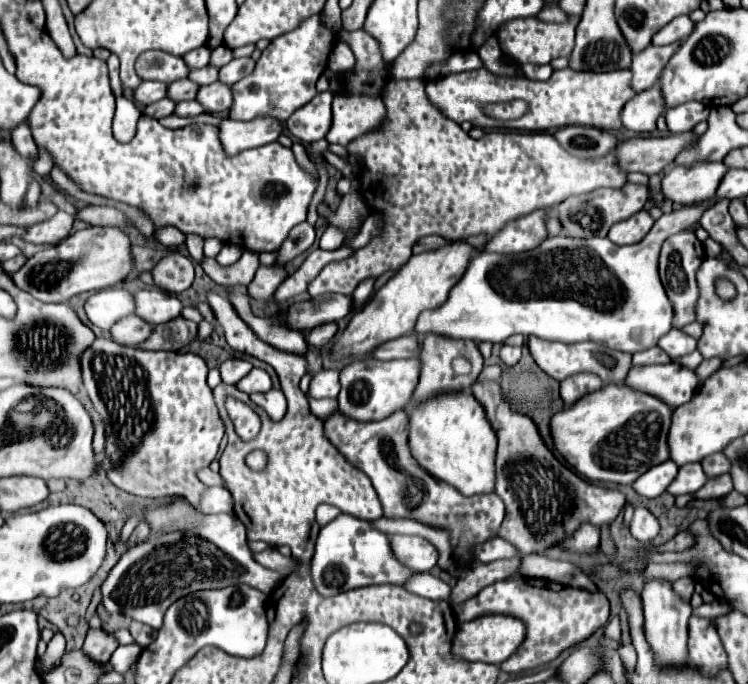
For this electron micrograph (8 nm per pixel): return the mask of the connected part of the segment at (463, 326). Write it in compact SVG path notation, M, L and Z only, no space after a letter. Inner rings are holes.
M710 198L704 202L696 202L690 206L682 206L670 214L662 214L654 228L646 234L646 238L632 246L614 246L608 238L568 238L568 236L548 236L538 248L522 252L522 254L496 254L496 252L480 252L476 254L460 282L450 290L448 300L430 312L422 312L418 318L418 332L424 336L426 332L442 332L442 336L450 338L468 338L474 342L504 342L512 334L522 336L538 336L546 340L558 340L566 344L574 342L598 342L608 348L620 352L638 352L644 348L652 348L658 344L660 336L668 334L672 328L672 304L664 292L664 286L658 276L658 252L662 242L694 226L700 216L712 208L718 200ZM558 262L574 264L576 270L568 270L572 278L566 286L556 286L556 266Z

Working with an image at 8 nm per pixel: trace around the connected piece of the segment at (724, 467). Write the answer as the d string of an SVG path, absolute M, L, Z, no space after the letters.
M722 452L706 456L706 460L702 460L700 464L702 464L702 468L704 468L704 472L706 472L708 478L716 478L716 476L728 474L730 472L730 466L732 466L730 460L726 456L722 456Z

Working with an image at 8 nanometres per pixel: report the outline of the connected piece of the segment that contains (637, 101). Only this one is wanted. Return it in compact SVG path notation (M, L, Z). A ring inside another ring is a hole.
M652 86L650 90L640 92L630 102L626 102L622 110L622 126L636 134L654 132L656 120L662 112L662 96L658 92L658 86Z

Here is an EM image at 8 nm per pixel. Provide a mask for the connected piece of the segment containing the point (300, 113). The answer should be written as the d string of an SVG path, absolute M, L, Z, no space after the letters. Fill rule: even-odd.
M322 92L314 96L310 104L304 104L302 108L298 108L286 120L288 132L302 144L310 144L324 138L332 120L332 110L330 110L332 98L334 98L332 92Z

